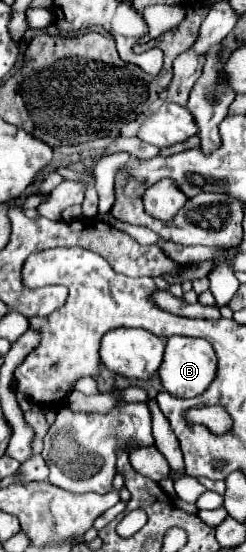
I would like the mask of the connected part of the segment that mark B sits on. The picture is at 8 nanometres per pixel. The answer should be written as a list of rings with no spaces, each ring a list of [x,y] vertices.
[[[170,336],[166,338],[166,350],[162,364],[158,368],[158,378],[164,390],[176,398],[194,398],[202,394],[216,374],[216,354],[206,340],[186,338],[186,336]]]

